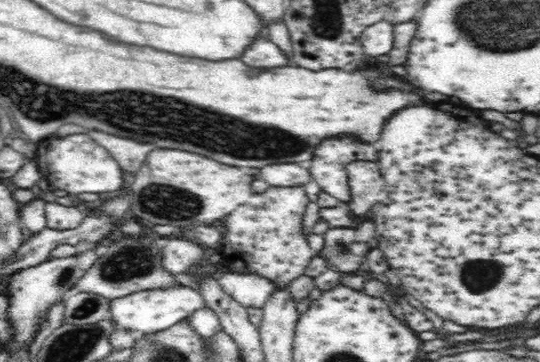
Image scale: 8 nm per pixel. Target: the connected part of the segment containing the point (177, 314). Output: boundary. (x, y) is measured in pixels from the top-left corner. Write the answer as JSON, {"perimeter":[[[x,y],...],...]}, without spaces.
{"perimeter":[[[175,285],[171,288],[148,288],[144,291],[133,292],[132,295],[120,296],[112,299],[110,303],[111,321],[116,328],[124,331],[140,332],[142,334],[153,334],[184,318],[190,318],[197,310],[207,308],[202,294],[198,290],[192,290],[187,286]]]}

